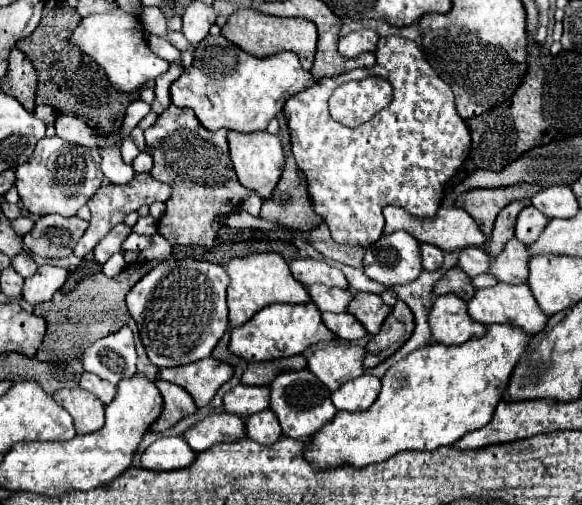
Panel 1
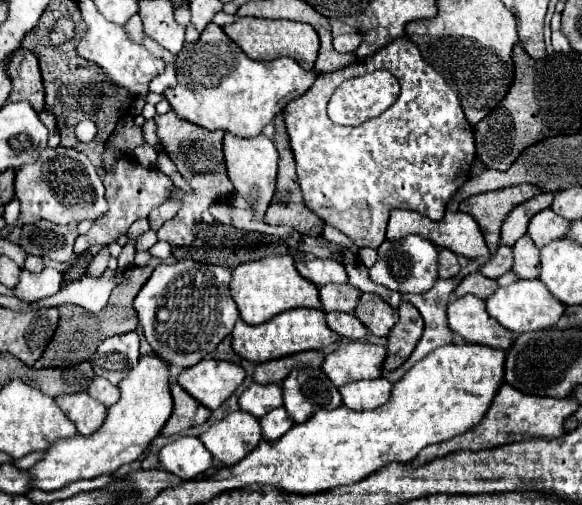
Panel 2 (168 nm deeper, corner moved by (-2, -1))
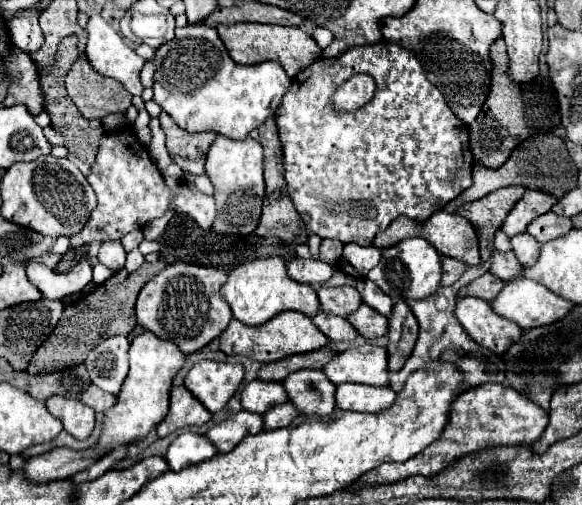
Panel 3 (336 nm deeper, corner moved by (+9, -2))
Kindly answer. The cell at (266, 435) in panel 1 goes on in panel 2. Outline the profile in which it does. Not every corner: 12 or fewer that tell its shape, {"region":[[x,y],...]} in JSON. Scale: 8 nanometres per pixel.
{"region":[[286,408],[260,420],[264,440],[274,442],[294,426]]}

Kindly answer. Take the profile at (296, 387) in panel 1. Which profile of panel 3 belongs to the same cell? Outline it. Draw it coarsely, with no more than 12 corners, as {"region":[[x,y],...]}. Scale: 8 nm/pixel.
{"region":[[295,371],[283,381],[303,415],[331,415],[335,385],[323,371]]}

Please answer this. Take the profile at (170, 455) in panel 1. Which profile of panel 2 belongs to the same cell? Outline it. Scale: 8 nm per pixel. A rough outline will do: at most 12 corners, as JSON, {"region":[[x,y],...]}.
{"region":[[196,436],[160,450],[160,464],[192,480],[214,466],[214,456]]}

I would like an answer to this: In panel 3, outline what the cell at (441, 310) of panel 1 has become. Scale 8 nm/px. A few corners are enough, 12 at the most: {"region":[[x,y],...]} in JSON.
{"region":[[459,299],[455,317],[475,343],[497,355],[521,337],[487,301]]}

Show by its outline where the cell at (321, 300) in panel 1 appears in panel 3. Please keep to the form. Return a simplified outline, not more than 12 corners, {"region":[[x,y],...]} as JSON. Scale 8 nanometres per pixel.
{"region":[[321,287],[321,311],[343,315],[363,303],[357,289]]}

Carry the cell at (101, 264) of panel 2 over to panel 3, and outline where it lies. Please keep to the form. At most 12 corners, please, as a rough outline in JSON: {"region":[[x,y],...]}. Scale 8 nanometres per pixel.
{"region":[[89,259],[67,273],[29,261],[29,281],[47,299],[81,293],[91,283]]}

